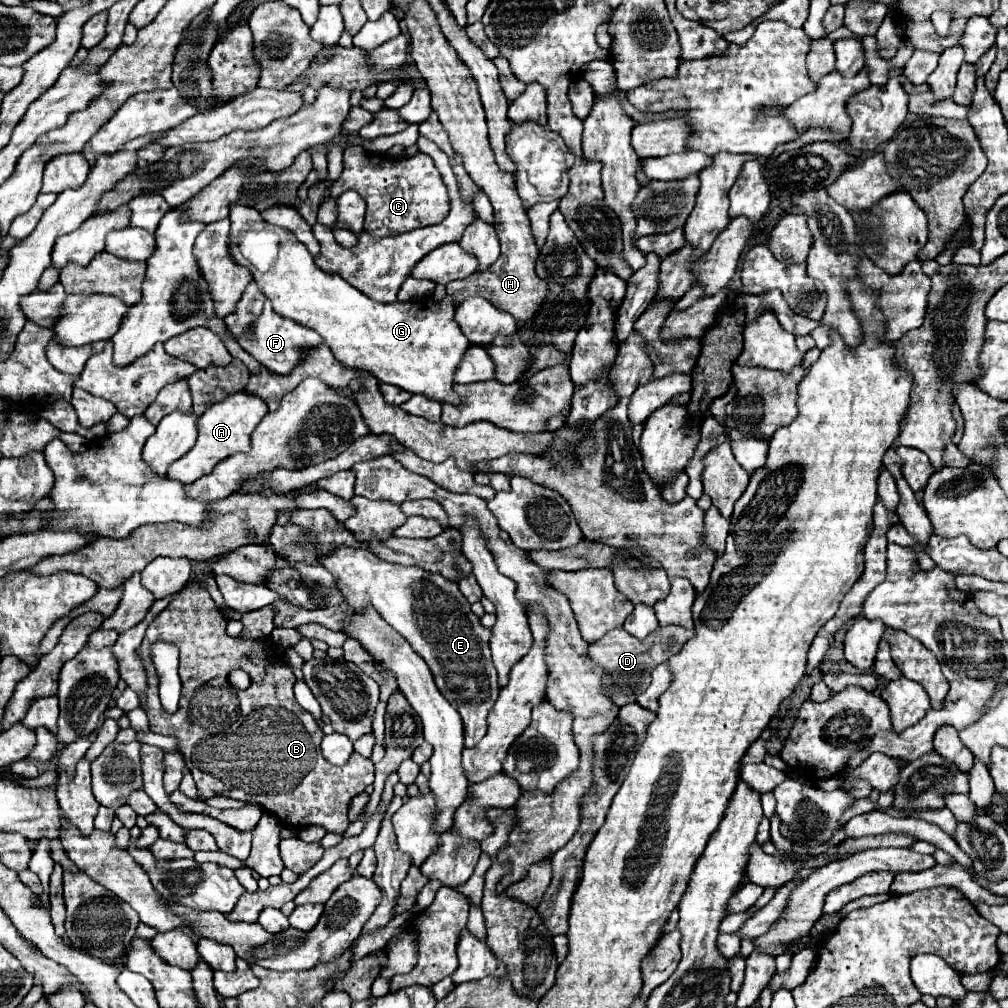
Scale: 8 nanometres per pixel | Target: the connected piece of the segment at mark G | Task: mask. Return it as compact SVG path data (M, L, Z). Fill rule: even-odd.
M233 204L229 212L231 220L231 256L247 266L257 282L259 290L273 302L273 310L283 316L291 318L307 328L313 328L317 334L323 336L325 344L331 348L335 358L345 364L347 368L359 368L371 372L379 382L399 386L411 394L423 394L439 402L449 402L459 406L459 396L453 390L455 384L455 368L463 360L465 352L469 350L469 340L461 332L459 324L453 320L455 302L453 296L445 296L439 302L433 300L409 300L409 302L391 302L381 304L353 288L337 274L323 272L315 262L311 252L305 244L295 240L293 232L285 228L267 224L255 208L247 208L243 204Z

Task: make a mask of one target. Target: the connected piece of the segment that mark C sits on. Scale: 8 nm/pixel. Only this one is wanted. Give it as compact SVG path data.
M347 146L343 154L343 174L331 184L331 196L339 198L345 190L357 190L365 202L365 230L375 236L391 236L415 228L439 224L449 214L449 192L433 164L431 156L417 152L415 156L373 154L361 146Z

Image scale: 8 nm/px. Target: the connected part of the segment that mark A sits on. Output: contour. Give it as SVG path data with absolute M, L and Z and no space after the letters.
M245 392L227 396L223 402L213 404L199 418L197 444L185 456L175 460L175 464L171 464L171 468L167 470L167 478L181 480L183 484L193 484L195 480L211 474L215 464L221 462L223 458L227 458L227 456L231 456L235 452L249 450L251 448L251 434L259 426L259 422L263 420L265 414L267 414L267 404L263 404L261 398L245 394Z

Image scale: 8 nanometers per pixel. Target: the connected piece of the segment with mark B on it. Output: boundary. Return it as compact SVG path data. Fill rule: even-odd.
M197 584L185 586L169 606L149 624L143 644L139 648L139 656L149 676L147 688L147 716L149 728L157 734L173 734L181 742L181 752L189 772L195 778L199 798L211 798L213 794L233 796L241 802L257 802L269 814L273 814L283 826L299 828L299 826L321 826L327 832L343 834L349 826L347 810L353 796L361 794L369 784L373 784L373 762L359 756L357 752L351 754L351 760L339 768L329 764L321 754L321 738L323 732L315 718L299 708L293 696L293 668L285 664L281 658L283 654L269 646L263 640L243 640L231 638L225 632L227 620L215 608L215 602ZM155 642L169 642L179 648L179 678L183 682L183 696L179 702L179 710L171 716L161 708L157 696L157 670L151 660L151 646ZM233 668L241 668L249 672L251 686L247 690L235 690L223 680L223 672L231 672Z

